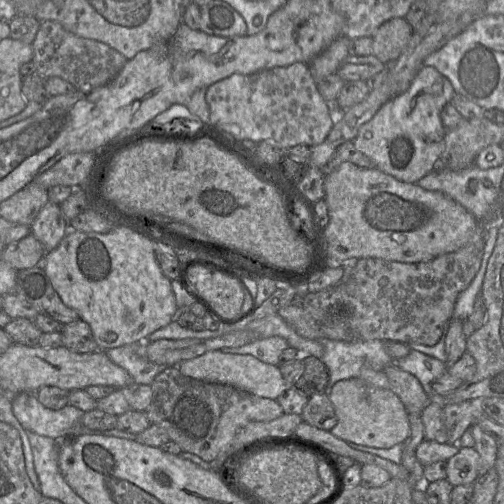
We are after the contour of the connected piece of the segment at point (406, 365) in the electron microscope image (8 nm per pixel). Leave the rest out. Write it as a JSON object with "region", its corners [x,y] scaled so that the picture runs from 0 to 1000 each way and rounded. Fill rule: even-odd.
{"region":[[[813,694],[806,708],[782,716],[792,730],[812,738],[831,756],[853,792],[869,792],[859,788],[857,762],[885,738],[885,720],[825,694]]]}

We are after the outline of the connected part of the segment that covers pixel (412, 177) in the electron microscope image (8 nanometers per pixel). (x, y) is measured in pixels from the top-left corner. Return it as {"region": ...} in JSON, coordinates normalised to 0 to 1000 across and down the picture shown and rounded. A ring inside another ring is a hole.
{"region":[[[837,129],[812,175],[774,194],[714,252],[698,280],[704,294],[736,315],[754,339],[798,361],[827,363],[867,333],[885,268],[873,224],[903,185],[887,155],[863,135]]]}

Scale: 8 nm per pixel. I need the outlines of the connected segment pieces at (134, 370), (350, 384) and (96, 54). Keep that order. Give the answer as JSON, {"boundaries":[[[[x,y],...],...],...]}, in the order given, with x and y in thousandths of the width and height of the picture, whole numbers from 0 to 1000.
{"boundaries":[[[[292,671],[290,679],[266,679],[226,692],[216,692],[208,698],[224,720],[244,730],[258,744],[266,760],[300,764],[313,742],[339,726],[323,726],[298,716],[292,708],[294,681],[298,679]]],[[[694,750],[669,758],[655,772],[651,788],[669,827],[669,841],[655,857],[685,877],[770,891],[800,881],[813,861],[804,806],[774,772],[754,772],[710,750]]],[[[85,42],[63,83],[69,145],[87,157],[117,153],[143,167],[155,183],[179,185],[218,165],[254,121],[212,87],[165,75],[129,60],[115,44]]]]}

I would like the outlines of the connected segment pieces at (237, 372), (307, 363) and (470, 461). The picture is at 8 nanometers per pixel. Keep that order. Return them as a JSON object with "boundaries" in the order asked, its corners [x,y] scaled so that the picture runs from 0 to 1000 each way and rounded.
{"boundaries":[[[[437,694],[409,698],[407,702],[363,716],[355,734],[371,748],[419,762],[458,766],[520,790],[548,794],[569,774],[556,730],[550,724],[524,720],[500,704],[474,704],[440,700]]],[[[599,706],[599,718],[603,738],[579,768],[609,788],[647,778],[653,738],[645,722],[623,706]]],[[[915,887],[887,915],[885,950],[897,964],[937,960],[950,946],[952,903],[940,887]]]]}

